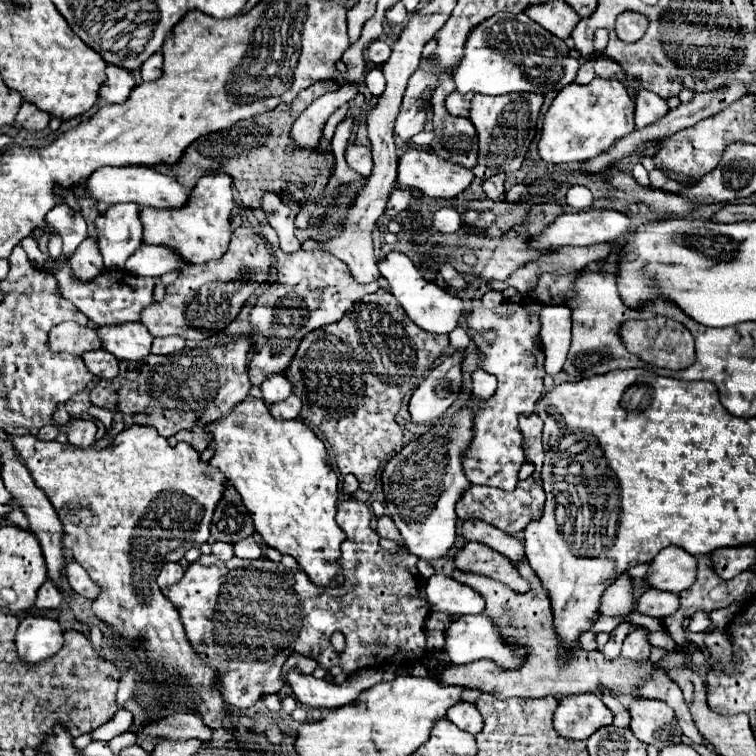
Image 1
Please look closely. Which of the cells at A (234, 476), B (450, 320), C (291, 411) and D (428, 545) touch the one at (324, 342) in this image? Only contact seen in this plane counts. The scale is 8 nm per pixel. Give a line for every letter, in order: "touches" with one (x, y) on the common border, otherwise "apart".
A: touches (337, 473)
B: touches (411, 320)
C: touches (301, 402)
D: touches (384, 464)

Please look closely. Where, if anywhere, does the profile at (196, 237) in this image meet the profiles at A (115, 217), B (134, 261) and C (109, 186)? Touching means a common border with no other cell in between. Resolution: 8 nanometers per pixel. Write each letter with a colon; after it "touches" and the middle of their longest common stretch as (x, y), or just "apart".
A: touches (141, 224)
B: touches (167, 247)
C: touches (169, 208)

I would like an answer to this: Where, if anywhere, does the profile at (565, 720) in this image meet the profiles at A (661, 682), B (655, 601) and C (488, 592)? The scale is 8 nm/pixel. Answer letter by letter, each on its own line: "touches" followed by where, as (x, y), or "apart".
A: apart
B: apart
C: touches (577, 694)

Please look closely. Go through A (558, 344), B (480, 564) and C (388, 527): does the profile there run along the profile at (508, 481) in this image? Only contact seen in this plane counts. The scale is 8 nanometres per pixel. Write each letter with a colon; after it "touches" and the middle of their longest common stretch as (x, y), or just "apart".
A: touches (544, 358)
B: apart
C: apart

